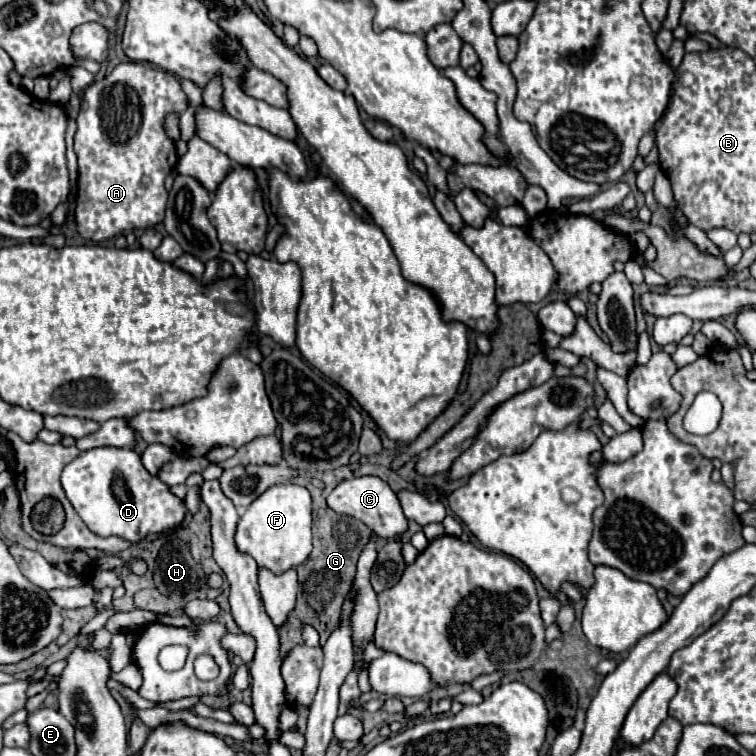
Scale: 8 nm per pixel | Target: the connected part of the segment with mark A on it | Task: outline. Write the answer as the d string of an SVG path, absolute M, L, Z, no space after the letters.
M126 62L126 64L118 64L106 78L90 84L86 90L84 90L84 96L82 96L82 108L80 108L80 114L78 114L78 132L74 136L74 150L78 154L78 194L76 194L76 232L84 238L84 240L92 240L92 242L98 242L98 240L110 240L118 234L122 234L124 230L136 230L136 228L150 228L150 226L156 226L164 220L164 210L166 210L166 200L168 200L168 192L164 188L164 180L166 176L176 168L178 164L178 154L176 154L176 146L174 146L174 140L170 136L166 136L164 132L164 116L168 112L184 112L188 108L188 98L186 94L182 92L180 88L180 82L174 74L170 72L164 72L160 68L152 68L152 66L144 66L144 64L138 64L138 62Z

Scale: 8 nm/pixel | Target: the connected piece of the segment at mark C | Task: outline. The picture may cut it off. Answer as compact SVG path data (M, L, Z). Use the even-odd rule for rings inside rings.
M356 476L356 478L340 482L328 494L326 504L334 512L354 516L354 518L362 520L370 530L374 530L380 538L386 538L386 540L396 540L396 538L404 536L406 530L408 530L408 518L402 512L398 496L394 496L390 486L386 482L382 482L380 478L376 478L376 476L362 476L362 478Z

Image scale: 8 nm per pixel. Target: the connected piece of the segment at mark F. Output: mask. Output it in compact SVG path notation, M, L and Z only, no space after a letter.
M274 484L260 494L240 516L236 530L236 544L242 552L250 554L260 566L280 574L288 568L300 566L312 550L312 504L310 492L298 484Z

